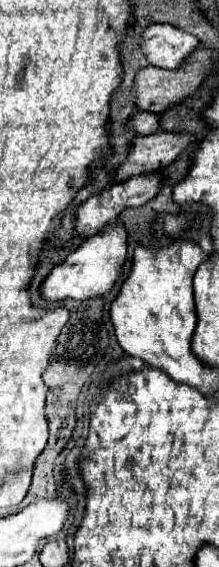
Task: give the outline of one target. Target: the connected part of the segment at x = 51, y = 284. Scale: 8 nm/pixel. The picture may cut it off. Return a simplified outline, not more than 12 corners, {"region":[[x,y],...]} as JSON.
{"region":[[107,227],[55,265],[49,303],[91,299],[115,285],[127,237]]}

